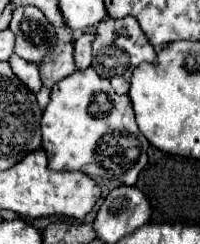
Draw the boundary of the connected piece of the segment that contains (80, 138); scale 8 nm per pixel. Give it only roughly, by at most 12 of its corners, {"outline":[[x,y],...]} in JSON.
{"outline":[[93,68],[51,88],[51,170],[137,182],[149,142]]}

